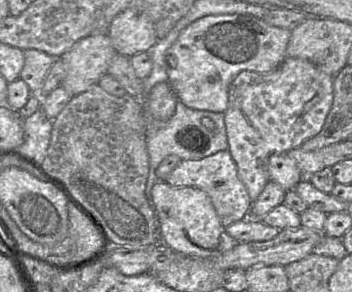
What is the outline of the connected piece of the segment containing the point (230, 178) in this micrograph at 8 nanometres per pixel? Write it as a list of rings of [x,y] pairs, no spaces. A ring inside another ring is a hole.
[[[228,150],[219,151],[200,160],[182,160],[165,181],[176,187],[194,187],[203,190],[211,199],[224,227],[248,218],[252,202],[246,186],[240,180],[237,167]]]

